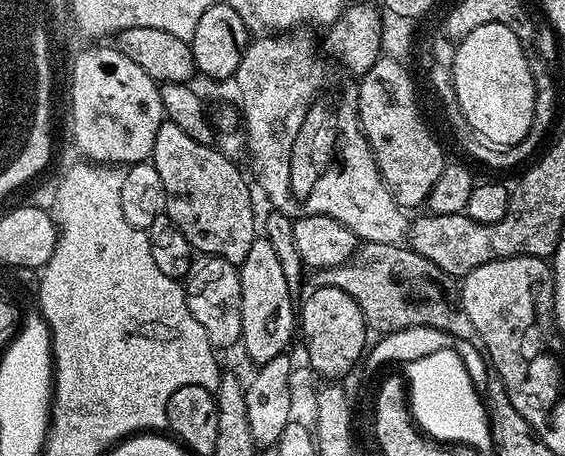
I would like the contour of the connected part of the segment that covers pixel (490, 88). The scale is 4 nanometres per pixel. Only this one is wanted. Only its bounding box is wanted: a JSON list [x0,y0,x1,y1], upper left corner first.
[453,22,535,143]

